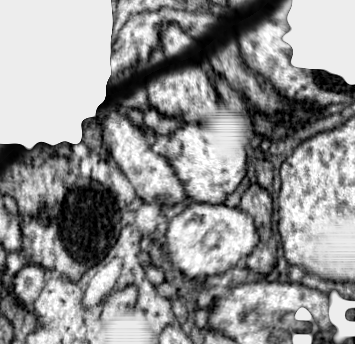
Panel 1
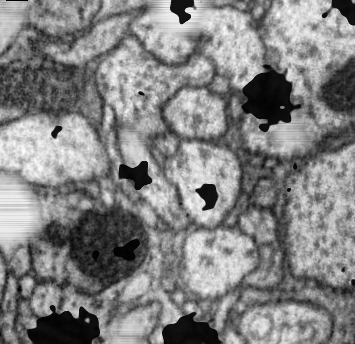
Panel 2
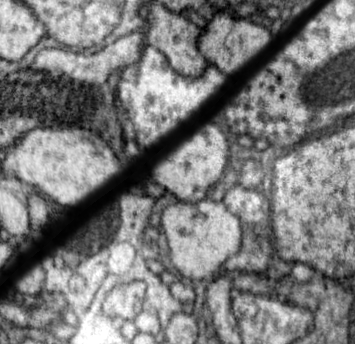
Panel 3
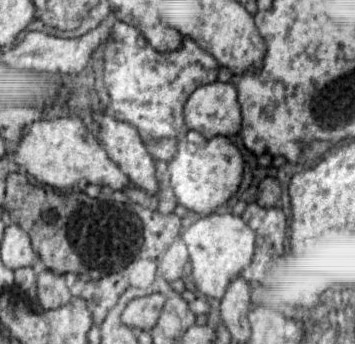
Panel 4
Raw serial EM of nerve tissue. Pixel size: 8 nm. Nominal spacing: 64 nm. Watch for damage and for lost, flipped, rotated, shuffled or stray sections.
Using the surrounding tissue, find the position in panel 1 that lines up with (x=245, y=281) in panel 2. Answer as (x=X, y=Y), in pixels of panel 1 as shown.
(x=240, y=262)

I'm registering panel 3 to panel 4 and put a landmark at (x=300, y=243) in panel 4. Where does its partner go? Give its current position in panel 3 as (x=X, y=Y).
(x=286, y=229)

